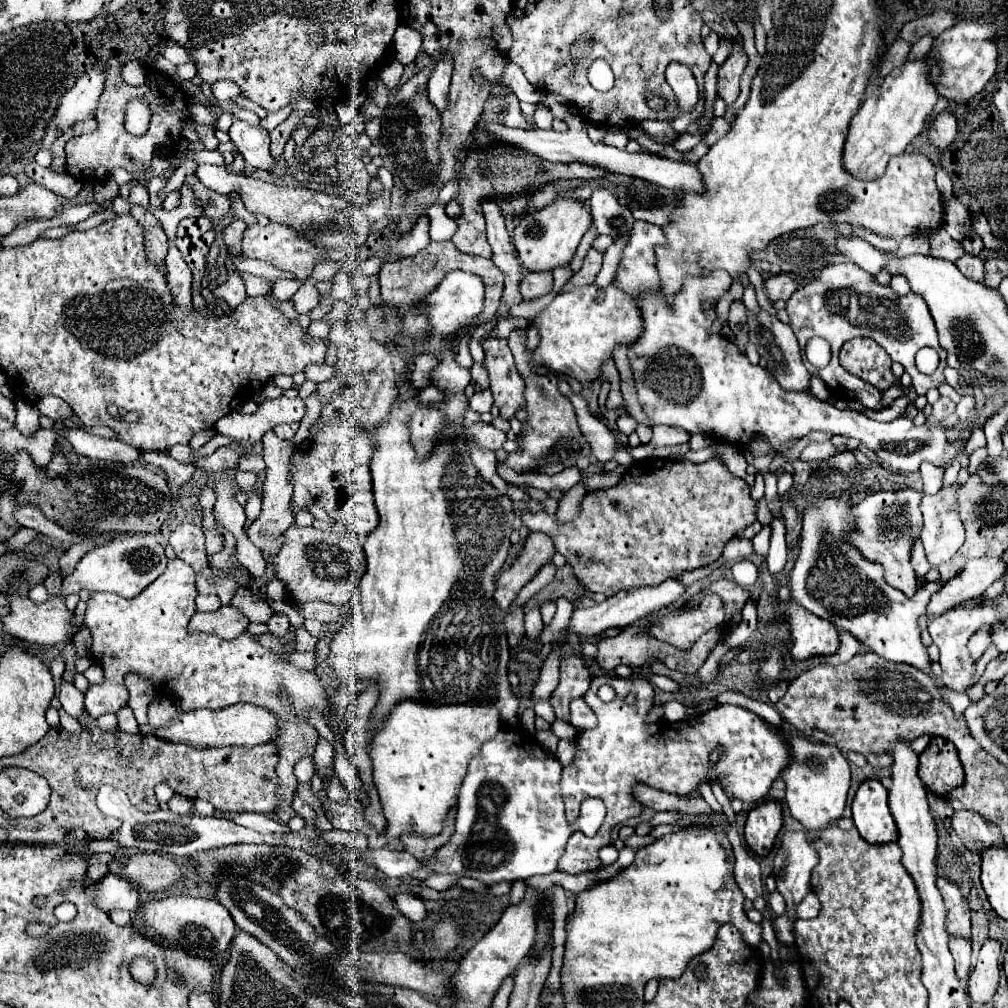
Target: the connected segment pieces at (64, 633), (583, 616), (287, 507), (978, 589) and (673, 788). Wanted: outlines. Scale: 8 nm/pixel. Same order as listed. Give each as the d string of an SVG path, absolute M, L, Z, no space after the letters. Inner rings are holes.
M59 571L51 573L44 582L49 592L49 600L43 604L33 604L31 598L21 598L19 594L11 592L9 594L9 606L11 606L11 616L1 618L5 632L21 638L23 642L29 644L41 644L41 646L57 646L57 644L65 644L73 638L73 634L79 630L77 626L73 626L73 616L75 612L71 612L65 606L65 600L61 598L61 586L63 578Z
M669 578L663 584L653 586L653 588L623 590L623 592L607 598L605 602L595 604L593 608L579 608L579 610L575 610L573 618L571 618L571 632L569 634L579 634L579 636L585 636L585 638L591 638L591 636L601 634L607 628L629 626L629 624L633 624L633 622L637 622L637 620L641 620L641 618L645 618L649 614L673 608L677 604L677 600L685 594L685 590L687 588L679 582L679 578Z
M267 432L263 436L263 458L265 458L265 496L263 496L263 508L259 518L249 526L247 536L249 540L263 552L265 558L265 574L259 578L251 580L251 592L257 594L259 598L265 598L265 588L271 580L275 580L275 570L273 570L273 558L277 556L277 550L281 548L281 532L285 532L291 524L293 524L293 512L291 512L291 492L293 492L293 484L289 478L289 460L293 456L295 444L289 440L281 440L277 438L273 432Z
M1001 558L971 560L965 572L951 578L939 592L935 592L933 598L929 600L929 608L925 610L925 614L919 622L921 630L927 628L927 618L931 614L939 616L963 600L979 598L997 578L1001 578L1005 574L1005 564L1001 564L999 560Z
M595 676L591 688L583 696L587 706L599 718L597 728L583 730L575 738L575 758L569 766L563 766L561 792L565 802L567 820L575 822L579 806L585 798L599 798L607 806L607 816L599 832L589 838L583 832L575 832L561 856L557 870L565 874L585 874L603 868L599 850L611 846L611 830L627 818L639 816L645 806L633 796L635 784L647 784L651 788L667 790L673 794L691 794L701 782L717 780L729 798L737 798L745 804L757 802L767 796L771 782L779 778L781 770L789 764L789 746L779 728L769 726L757 714L741 706L715 706L699 716L683 722L669 722L665 718L655 724L647 722L647 714L653 708L653 686L645 678L617 678ZM609 684L615 690L611 702L601 702L597 690ZM633 694L635 702L627 704L625 698ZM721 742L725 754L717 764L709 764L709 752Z

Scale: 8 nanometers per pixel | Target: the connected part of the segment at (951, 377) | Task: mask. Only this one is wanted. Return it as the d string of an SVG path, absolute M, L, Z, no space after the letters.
M947 368L947 370L945 370L945 382L947 382L949 386L953 386L961 396L973 394L973 390L971 390L971 388L963 388L963 386L959 384L959 372L957 372L957 370L953 370L953 368Z

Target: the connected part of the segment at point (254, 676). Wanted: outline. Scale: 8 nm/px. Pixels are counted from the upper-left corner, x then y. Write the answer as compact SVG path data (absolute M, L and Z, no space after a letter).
M173 558L169 560L167 570L131 600L117 594L91 594L85 626L93 636L91 654L105 670L105 680L90 685L85 692L85 708L91 716L99 718L123 708L129 696L123 678L127 672L137 672L151 678L155 688L161 684L163 694L177 694L179 708L185 712L199 708L219 710L249 702L267 708L277 716L297 714L307 718L307 710L317 708L327 722L333 722L327 694L315 672L295 668L279 654L265 650L247 632L233 640L215 638L213 634L189 634L187 624L197 610L195 592L193 568L187 562Z

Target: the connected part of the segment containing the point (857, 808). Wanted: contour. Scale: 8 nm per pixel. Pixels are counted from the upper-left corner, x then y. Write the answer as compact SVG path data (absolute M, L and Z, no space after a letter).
M865 780L851 804L853 822L869 844L897 842L897 826L889 812L887 788L879 780Z

